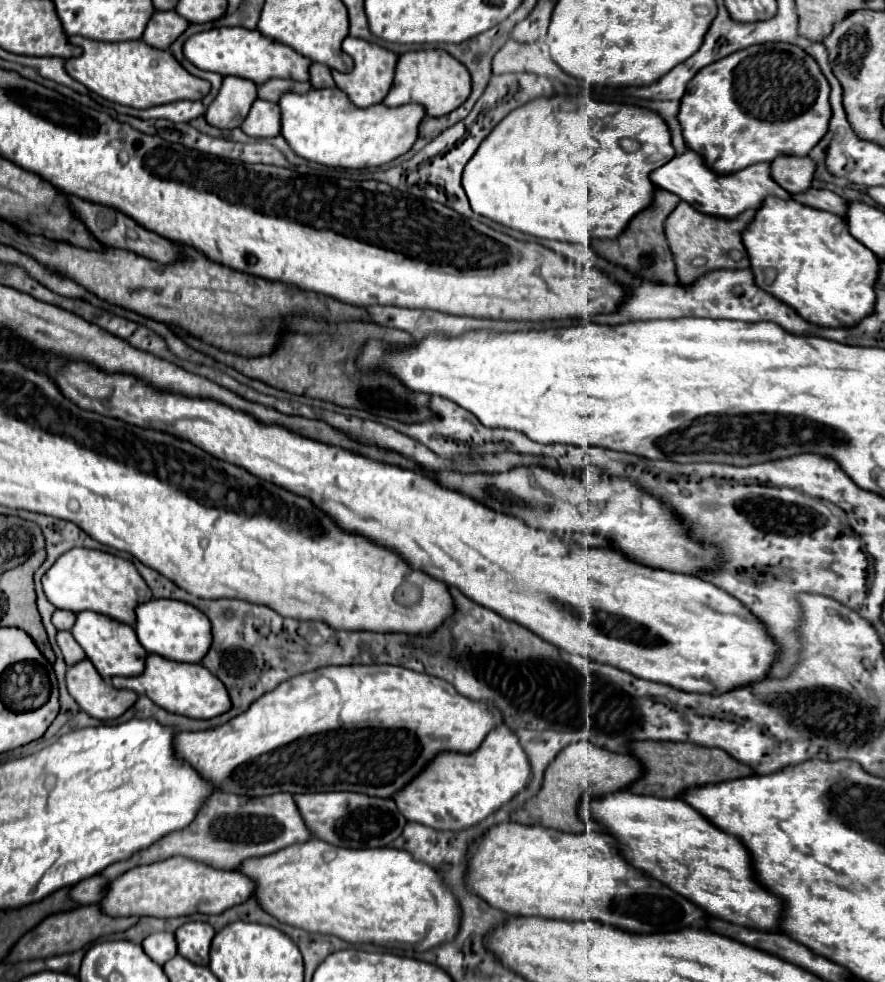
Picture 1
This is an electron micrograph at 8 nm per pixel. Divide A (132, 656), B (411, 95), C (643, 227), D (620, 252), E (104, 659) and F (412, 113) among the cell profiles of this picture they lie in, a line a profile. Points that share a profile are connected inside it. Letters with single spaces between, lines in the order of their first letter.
A E
B
C D
F

